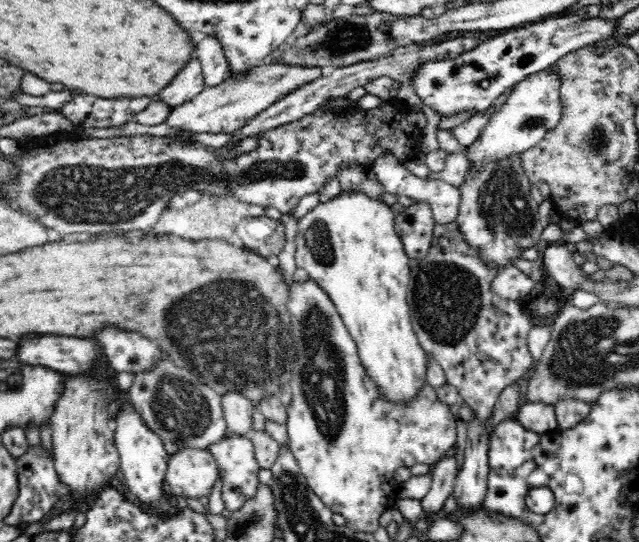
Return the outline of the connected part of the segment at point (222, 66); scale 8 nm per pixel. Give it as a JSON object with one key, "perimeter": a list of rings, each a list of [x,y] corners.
{"perimeter":[[[204,36],[204,40],[198,42],[196,52],[202,67],[205,86],[213,87],[222,84],[230,72],[223,45],[216,39],[216,36]]]}

